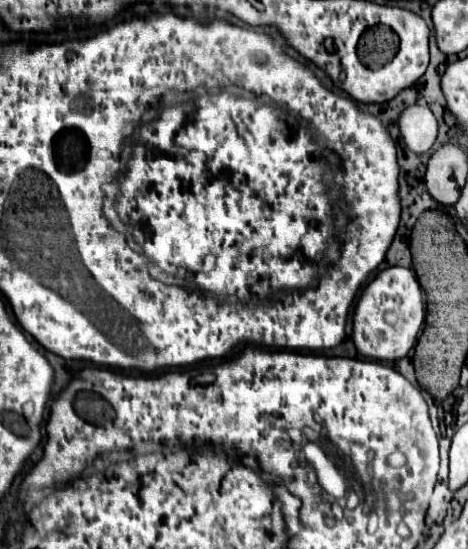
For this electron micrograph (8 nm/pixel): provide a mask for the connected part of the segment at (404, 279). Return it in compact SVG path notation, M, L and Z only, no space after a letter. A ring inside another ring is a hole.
M387 267L365 287L353 315L353 343L363 357L397 361L415 345L425 321L425 301L415 272L405 267Z

